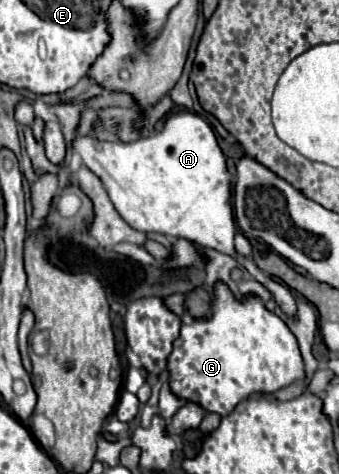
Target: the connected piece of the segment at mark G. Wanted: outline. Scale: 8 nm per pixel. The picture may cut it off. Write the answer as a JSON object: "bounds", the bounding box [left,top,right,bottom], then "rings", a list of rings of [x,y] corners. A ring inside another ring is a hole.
{"bounds":[167,283,305,417],"rings":[[[223,283],[215,287],[213,315],[181,327],[167,367],[171,373],[171,391],[177,397],[199,403],[205,411],[219,413],[221,417],[229,415],[239,401],[255,393],[271,395],[305,379],[297,339],[287,325],[267,311],[261,299],[249,297],[247,301],[239,301]]]}

